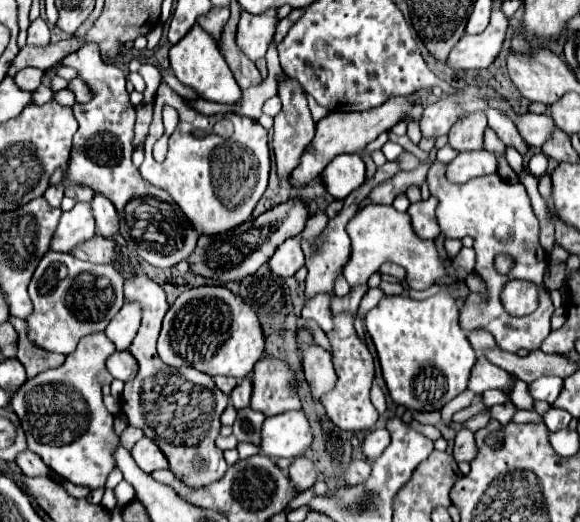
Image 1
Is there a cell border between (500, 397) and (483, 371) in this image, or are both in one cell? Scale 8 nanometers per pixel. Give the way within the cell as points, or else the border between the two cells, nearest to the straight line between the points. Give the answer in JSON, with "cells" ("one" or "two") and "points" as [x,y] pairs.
{"cells":"two","points":[[479,398],[485,391],[488,391],[489,389],[494,389],[495,387],[499,387],[500,390],[503,390]]}

